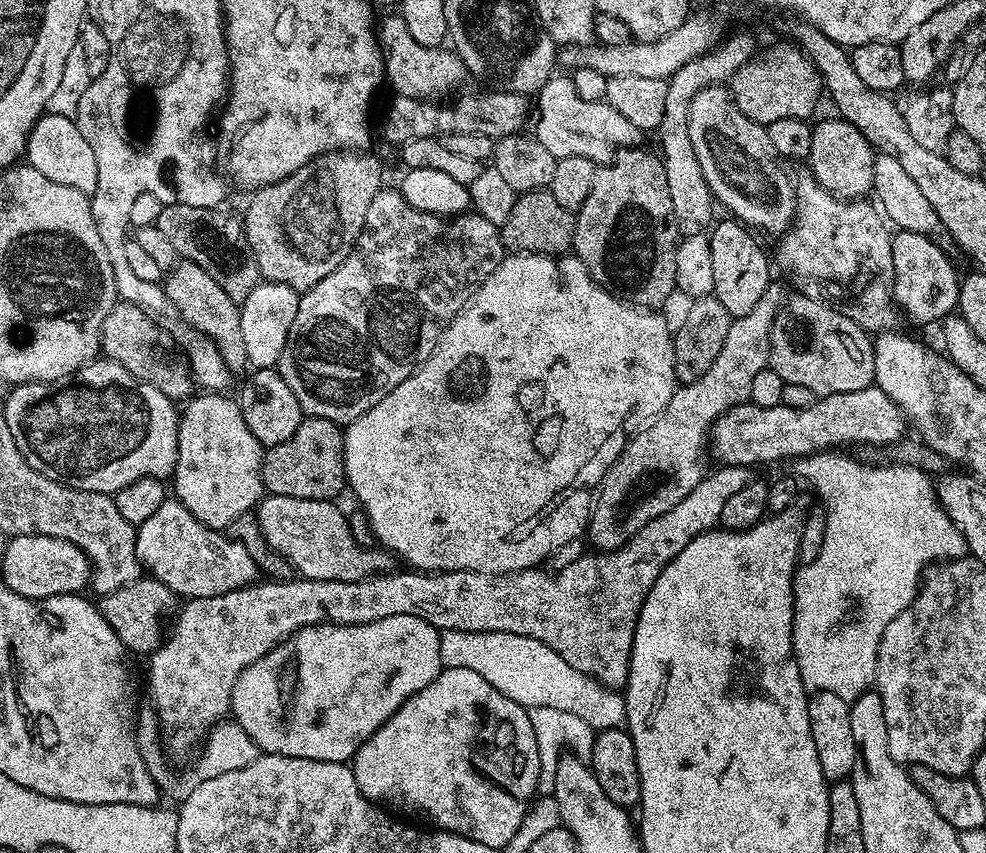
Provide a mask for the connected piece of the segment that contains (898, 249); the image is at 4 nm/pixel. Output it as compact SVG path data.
M901 230L892 237L894 278L890 295L899 311L916 324L935 325L943 321L944 317L953 315L958 308L961 277L956 276L951 258L936 242L931 236Z

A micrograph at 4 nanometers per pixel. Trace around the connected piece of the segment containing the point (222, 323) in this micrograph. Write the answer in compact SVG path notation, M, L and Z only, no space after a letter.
M177 259L167 269L162 287L175 313L179 313L185 320L183 323L187 327L197 328L203 336L209 336L214 346L218 346L222 362L226 362L233 374L243 373L249 367L246 341L242 339L240 305L230 298L230 294L226 294L226 290L222 290L222 286L218 286L218 282L214 282L214 278L210 278L210 274L206 274L206 270L202 270L202 266L189 260Z

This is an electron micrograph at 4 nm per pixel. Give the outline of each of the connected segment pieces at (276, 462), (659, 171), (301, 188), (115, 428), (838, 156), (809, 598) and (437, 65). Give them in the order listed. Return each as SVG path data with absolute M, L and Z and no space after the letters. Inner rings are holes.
M310 416L301 419L298 430L286 438L286 442L278 442L278 446L267 449L262 462L262 482L265 493L299 500L330 500L335 501L336 495L346 488L344 479L344 433L341 425L332 420Z
M644 146L622 148L612 161L597 167L594 186L590 186L586 202L582 202L575 213L576 229L571 251L584 263L593 280L609 292L638 308L660 310L668 295L677 291L678 222L674 218L674 206L670 206L670 186L666 186L664 161L655 151L652 152L647 152Z
M368 150L327 152L306 162L306 166L294 170L294 174L251 193L252 201L249 202L248 209L242 212L242 223L250 242L250 250L254 250L260 275L267 283L307 290L322 282L326 274L330 274L347 258L356 244L358 234L364 229L370 202L374 202L374 198L382 190L380 160L370 153Z
M97 358L63 382L31 380L17 384L2 401L6 426L10 426L22 458L34 470L46 474L46 478L59 480L71 488L115 494L122 486L138 482L138 478L164 480L176 468L180 425L177 405L162 390L154 390L154 386L134 378L130 370L113 360Z
M837 117L816 122L812 127L810 154L806 157L809 173L828 192L834 193L841 199L861 199L873 191L873 162L876 152L869 141L856 127Z
M832 454L829 458L828 464L824 464L820 468L820 477L816 480L816 488L820 491L820 496L824 499L823 507L826 509L824 512L824 517L826 518L826 542L822 542L822 554L818 554L818 558L814 558L814 562L797 567L796 577L792 580L792 593L796 601L794 602L794 622L792 623L792 649L796 655L796 661L798 662L798 670L802 674L802 682L804 687L808 689L809 693L813 692L829 692L830 694L838 694L838 698L847 700L849 702L859 698L862 693L869 691L873 687L876 678L876 663L878 662L878 646L880 645L880 639L882 634L886 630L886 626L890 626L890 622L894 622L894 618L898 618L898 614L902 614L902 610L906 610L906 606L910 606L910 602L914 602L917 592L920 590L920 585L922 583L922 577L926 569L937 563L937 562L947 562L950 560L958 560L961 556L965 555L966 545L964 543L964 536L958 530L958 526L953 522L950 517L946 514L946 510L940 504L939 500L936 498L936 489L934 487L934 480L929 473L924 472L921 468L909 468L907 466L891 466L892 468L887 468L884 464L863 464L860 460L855 460L852 456L836 456L840 454Z
M399 14L388 16L384 21L378 24L378 43L384 53L384 74L387 87L392 87L393 93L414 98L415 100L432 100L436 94L440 94L447 88L448 84L458 84L464 78L467 79L468 73L462 60L450 48L441 46L436 48L427 48L419 45L414 40L413 35L406 28L406 22Z

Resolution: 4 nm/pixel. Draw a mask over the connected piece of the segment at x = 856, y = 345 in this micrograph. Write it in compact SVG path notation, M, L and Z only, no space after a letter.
M795 294L783 301L776 316L772 320L772 329L768 339L768 363L782 378L785 384L794 383L806 386L816 397L832 394L844 394L847 391L866 390L874 384L874 340L863 328L859 328L853 320L842 315L837 308L815 296Z

